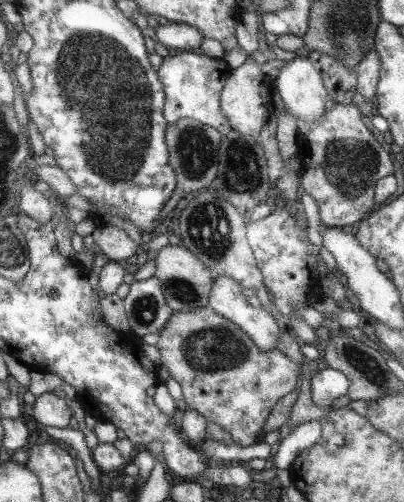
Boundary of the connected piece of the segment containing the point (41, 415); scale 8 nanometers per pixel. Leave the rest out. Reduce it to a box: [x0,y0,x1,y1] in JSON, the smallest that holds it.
[27,393,73,428]

